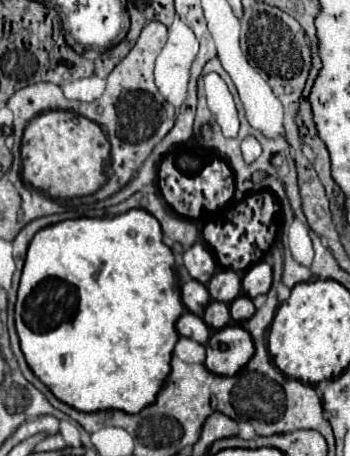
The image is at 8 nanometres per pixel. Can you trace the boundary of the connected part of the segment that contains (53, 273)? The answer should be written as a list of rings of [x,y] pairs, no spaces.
[[[144,209],[114,217],[66,219],[40,229],[26,255],[16,301],[16,331],[34,375],[66,405],[78,411],[120,409],[140,413],[156,401],[168,373],[176,341],[176,321],[184,313],[174,275],[174,255],[164,243],[158,219]]]

